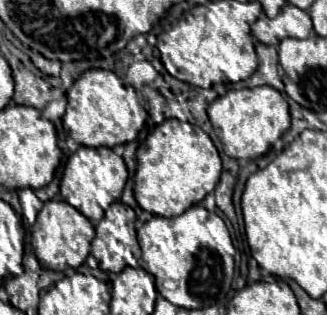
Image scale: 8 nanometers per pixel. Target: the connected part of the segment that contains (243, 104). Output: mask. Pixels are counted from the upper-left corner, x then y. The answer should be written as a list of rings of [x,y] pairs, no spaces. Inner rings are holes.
[[[267,85],[228,90],[207,107],[207,115],[223,143],[223,151],[233,159],[257,159],[265,155],[269,147],[289,129],[289,105],[277,89]]]

